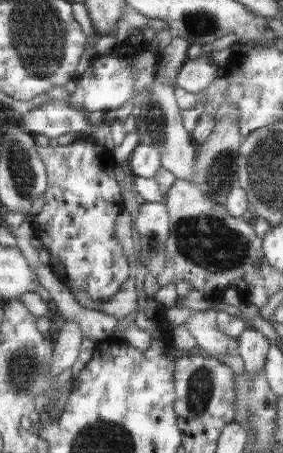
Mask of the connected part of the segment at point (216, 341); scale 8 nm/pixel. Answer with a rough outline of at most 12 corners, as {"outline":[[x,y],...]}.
{"outline":[[219,310],[186,321],[212,356],[240,355],[239,338],[221,330]]}

